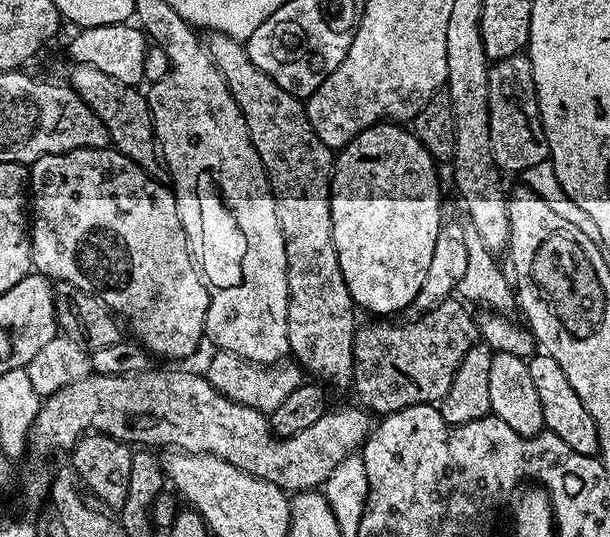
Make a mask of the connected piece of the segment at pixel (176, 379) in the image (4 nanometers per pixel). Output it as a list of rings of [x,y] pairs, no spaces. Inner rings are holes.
[[[138,371],[128,375],[86,375],[79,381],[65,385],[65,389],[57,389],[57,393],[46,396],[40,405],[40,411],[32,423],[27,442],[30,454],[55,455],[58,451],[70,452],[75,442],[82,435],[92,431],[111,435],[128,445],[146,445],[151,449],[174,449],[176,451],[192,451],[216,455],[229,465],[237,465],[245,473],[255,479],[264,479],[288,493],[298,493],[322,488],[327,478],[347,457],[356,454],[367,442],[373,430],[373,419],[362,406],[345,407],[341,411],[328,410],[326,415],[317,421],[317,425],[309,425],[309,429],[301,429],[301,433],[293,433],[293,437],[280,439],[271,431],[268,416],[257,409],[249,409],[249,405],[241,405],[228,395],[223,395],[202,374],[194,375],[191,371]]]

